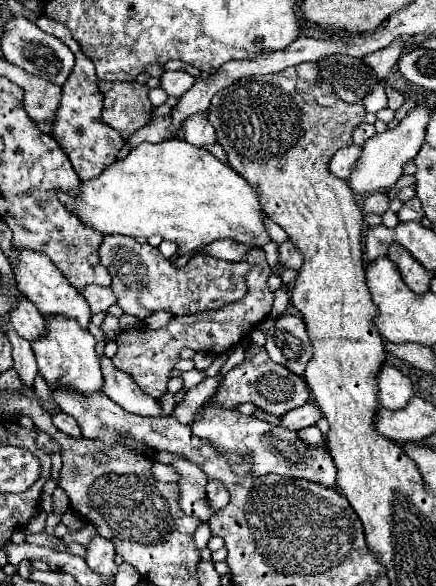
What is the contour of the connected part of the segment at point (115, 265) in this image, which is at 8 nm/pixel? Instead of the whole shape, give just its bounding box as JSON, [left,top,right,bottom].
[100,236,252,320]

